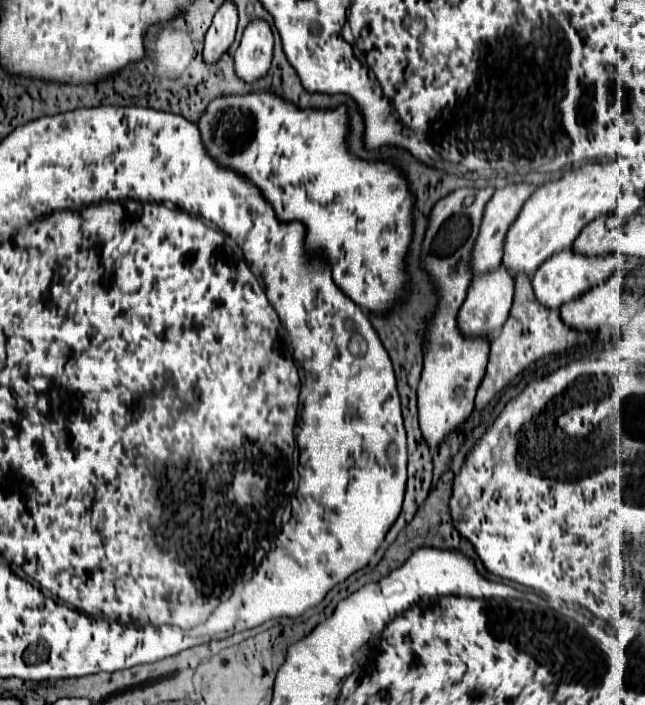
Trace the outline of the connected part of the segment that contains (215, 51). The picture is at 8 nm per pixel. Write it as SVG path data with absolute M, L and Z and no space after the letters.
M225 2L213 18L211 28L205 34L205 48L203 48L203 62L215 64L233 44L237 28L237 8L233 2Z

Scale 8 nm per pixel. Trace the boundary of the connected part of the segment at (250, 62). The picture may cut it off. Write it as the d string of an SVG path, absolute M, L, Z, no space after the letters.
M253 20L235 50L235 72L237 76L251 84L267 74L273 58L273 32L267 22Z

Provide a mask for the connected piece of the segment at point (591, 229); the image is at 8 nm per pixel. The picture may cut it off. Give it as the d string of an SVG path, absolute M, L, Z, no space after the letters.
M599 216L583 228L583 232L573 242L573 252L583 256L605 256L611 254L611 240L607 230L607 216Z

